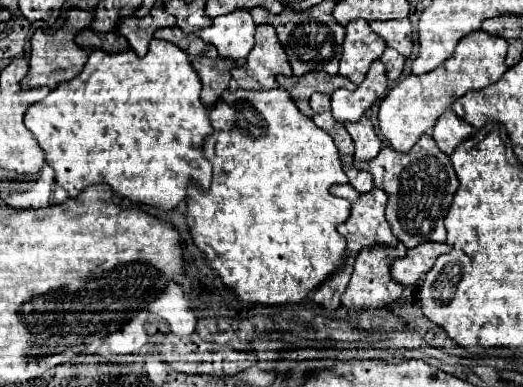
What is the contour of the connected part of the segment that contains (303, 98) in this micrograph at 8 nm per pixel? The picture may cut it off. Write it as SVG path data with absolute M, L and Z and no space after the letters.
M309 72L309 74L303 74L297 78L293 90L289 90L293 102L297 104L297 108L307 116L311 118L311 106L309 106L309 98L313 92L327 92L327 94L333 94L337 88L347 88L347 90L355 90L357 86L343 78L343 76L329 76L329 74L323 74L323 72Z

